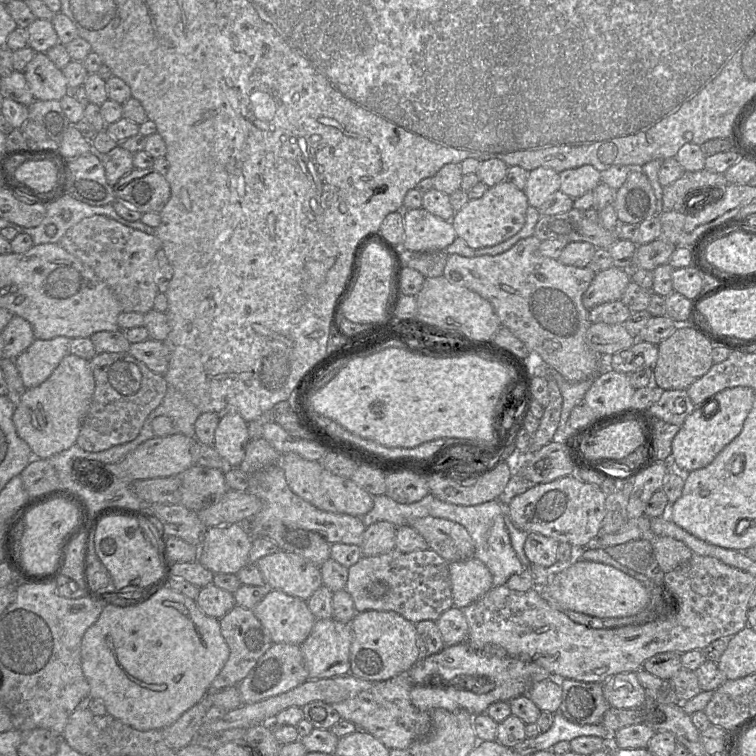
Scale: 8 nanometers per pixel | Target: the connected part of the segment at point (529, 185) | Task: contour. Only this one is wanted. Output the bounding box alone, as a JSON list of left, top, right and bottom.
[524,167,560,208]

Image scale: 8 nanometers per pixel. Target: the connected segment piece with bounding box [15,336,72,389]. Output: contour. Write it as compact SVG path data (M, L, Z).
M65 336L35 339L16 357L15 364L26 389L37 387L49 378L61 360L70 354L71 340Z

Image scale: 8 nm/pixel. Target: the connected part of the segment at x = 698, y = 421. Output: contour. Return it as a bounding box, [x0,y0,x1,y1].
[670,386,755,473]

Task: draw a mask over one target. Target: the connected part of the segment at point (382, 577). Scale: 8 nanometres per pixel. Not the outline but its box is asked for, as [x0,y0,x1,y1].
[346,548,454,624]

